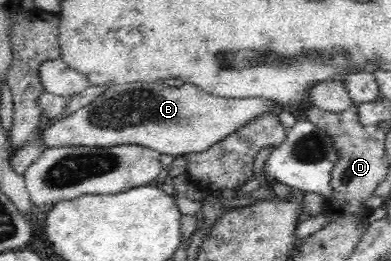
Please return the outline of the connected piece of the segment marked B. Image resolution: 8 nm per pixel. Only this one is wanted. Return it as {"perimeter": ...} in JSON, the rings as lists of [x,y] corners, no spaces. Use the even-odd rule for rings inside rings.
{"perimeter":[[[158,79],[152,82],[137,82],[130,84],[112,85],[106,88],[94,102],[79,108],[62,121],[56,121],[42,132],[42,145],[48,148],[64,146],[84,146],[106,148],[124,144],[136,144],[150,148],[160,154],[173,157],[186,156],[205,152],[219,144],[224,138],[231,136],[244,126],[251,124],[258,117],[280,111],[282,106],[270,99],[262,97],[230,98],[216,96],[203,91],[195,84],[184,83],[182,86],[172,87]]]}

